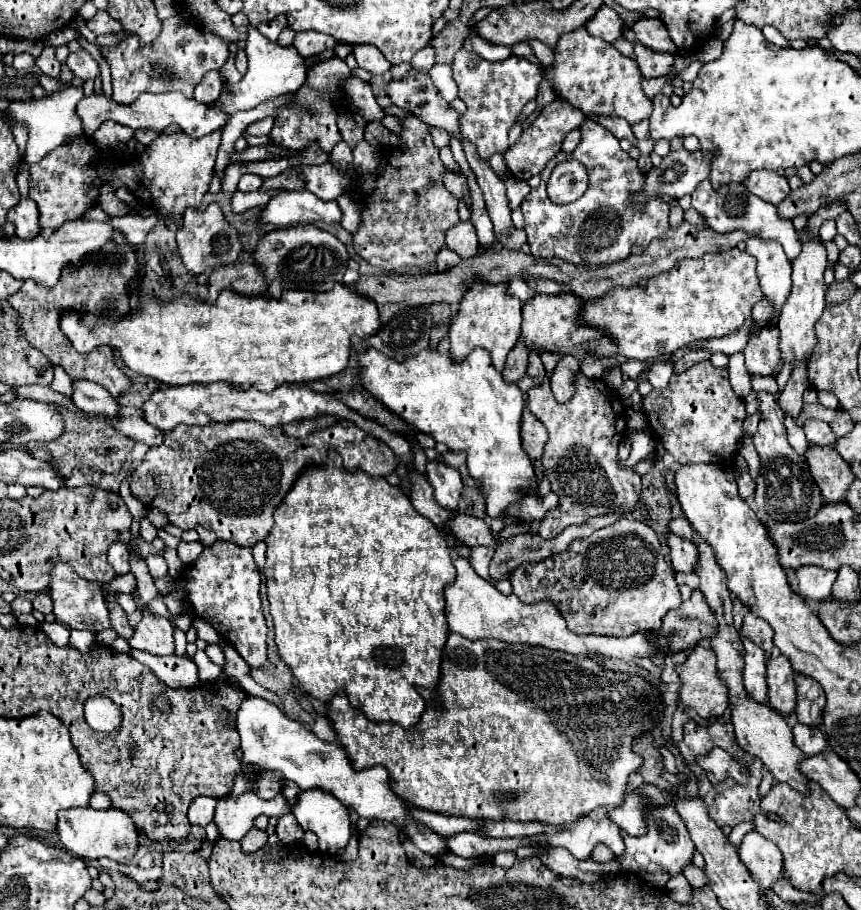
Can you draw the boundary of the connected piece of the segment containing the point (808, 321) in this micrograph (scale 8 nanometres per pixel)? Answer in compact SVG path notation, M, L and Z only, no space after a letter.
M804 229L798 233L798 239L802 243L800 255L792 263L792 291L784 303L784 309L780 311L780 351L784 363L794 363L798 365L800 361L808 359L810 353L814 351L816 345L816 333L814 333L814 323L820 319L824 311L824 295L826 295L826 285L824 285L824 269L828 267L826 261L826 247L820 241L820 237L810 237Z

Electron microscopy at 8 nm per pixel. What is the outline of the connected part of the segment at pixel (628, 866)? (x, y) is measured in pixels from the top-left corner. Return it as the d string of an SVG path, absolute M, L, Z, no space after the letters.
M664 805L664 807L650 807L648 809L648 817L646 817L646 833L642 837L632 837L626 831L620 831L622 839L624 839L624 855L618 855L616 861L620 863L620 867L628 873L654 873L654 871L670 871L672 875L680 873L688 863L692 863L692 851L694 851L694 843L690 841L688 829L684 825L684 821L680 819L680 815L676 813L676 809L672 805Z

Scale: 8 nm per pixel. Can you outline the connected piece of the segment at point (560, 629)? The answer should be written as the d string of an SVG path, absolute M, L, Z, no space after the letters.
M456 559L456 579L444 589L446 595L446 617L452 633L458 633L468 639L484 639L494 637L506 643L526 643L526 645L542 645L546 649L558 649L572 655L592 655L602 653L608 657L618 657L624 661L632 661L638 655L654 657L662 653L660 647L666 645L666 639L660 637L656 643L648 633L634 633L634 637L614 639L614 637L598 637L598 635L576 635L566 627L564 617L556 609L550 599L528 605L520 601L516 595L502 595L492 583L482 579L470 565L468 559Z

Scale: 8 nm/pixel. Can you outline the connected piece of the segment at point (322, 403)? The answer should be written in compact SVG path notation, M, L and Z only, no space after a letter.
M208 383L208 385L180 385L180 387L168 387L160 385L152 397L144 403L142 415L144 419L164 431L172 431L176 425L206 425L210 421L234 421L234 419L250 419L250 421L262 421L262 425L284 425L302 417L314 417L314 413L330 413L340 419L354 421L360 429L366 429L368 433L376 433L378 423L368 421L342 401L326 395L316 393L308 385L280 385L274 389L274 393L258 393L256 389L234 389L226 383Z

